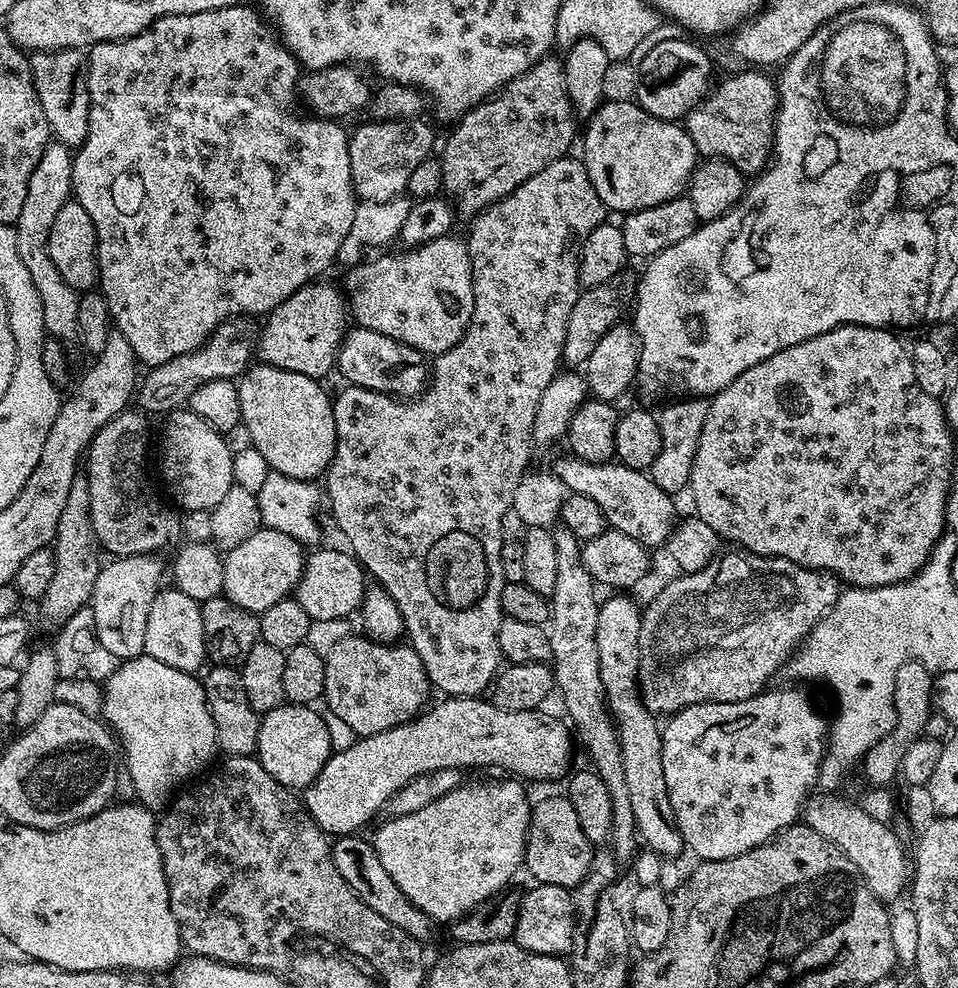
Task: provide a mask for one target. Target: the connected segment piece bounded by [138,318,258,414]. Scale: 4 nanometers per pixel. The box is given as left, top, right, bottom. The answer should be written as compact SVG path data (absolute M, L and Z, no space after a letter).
M233 318L221 324L198 350L148 368L138 384L139 407L148 414L168 414L187 405L198 386L206 386L206 382L215 380L236 380L243 376L253 363L258 348L258 328L252 324L255 323L248 318Z

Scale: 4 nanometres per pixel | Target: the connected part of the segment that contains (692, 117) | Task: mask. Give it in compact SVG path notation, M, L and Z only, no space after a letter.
M763 71L728 74L688 113L686 127L701 157L728 160L745 174L759 174L767 169L774 152L778 97L776 84L760 72Z

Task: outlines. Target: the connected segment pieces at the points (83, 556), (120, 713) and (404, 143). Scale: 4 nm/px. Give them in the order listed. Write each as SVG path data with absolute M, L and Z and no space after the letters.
M77 474L70 486L66 506L62 506L62 518L58 518L54 555L54 578L50 578L50 586L46 586L38 601L38 607L46 619L63 622L70 618L70 614L74 614L91 601L94 582L98 582L102 567L102 549L90 518L90 486L87 475Z
M141 654L132 660L117 663L116 669L108 675L107 680L103 681L103 719L107 727L118 737L123 759L124 756L128 759L127 779L134 786L135 799L149 810L163 809L181 787L179 784L191 772L203 773L209 767L207 764L211 762L212 755L217 755L214 718L208 709L203 683L196 679L193 673L174 670L174 666L158 662L158 658Z
M423 119L377 120L367 122L348 138L350 150L350 178L352 188L360 200L386 202L407 189L410 173L418 162L429 159L432 152L432 128Z

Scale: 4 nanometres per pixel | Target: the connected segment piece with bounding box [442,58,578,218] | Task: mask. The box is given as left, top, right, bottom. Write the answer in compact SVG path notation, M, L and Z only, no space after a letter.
M545 58L539 60L530 70L504 85L495 96L472 108L460 117L456 128L444 144L444 192L450 197L457 213L465 212L468 218L475 217L492 204L504 200L522 182L534 178L550 162L565 159L569 155L568 147L572 139L577 139L577 117L568 100L564 66L559 59Z

